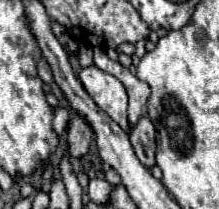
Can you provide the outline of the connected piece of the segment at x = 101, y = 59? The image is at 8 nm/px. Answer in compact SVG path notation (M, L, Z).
M95 47L95 67L99 67L105 73L115 75L123 83L123 87L127 89L127 95L129 95L129 123L131 125L135 125L139 121L139 117L147 115L147 99L151 95L151 89L147 87L147 83L139 81L119 61L111 61L103 47Z

